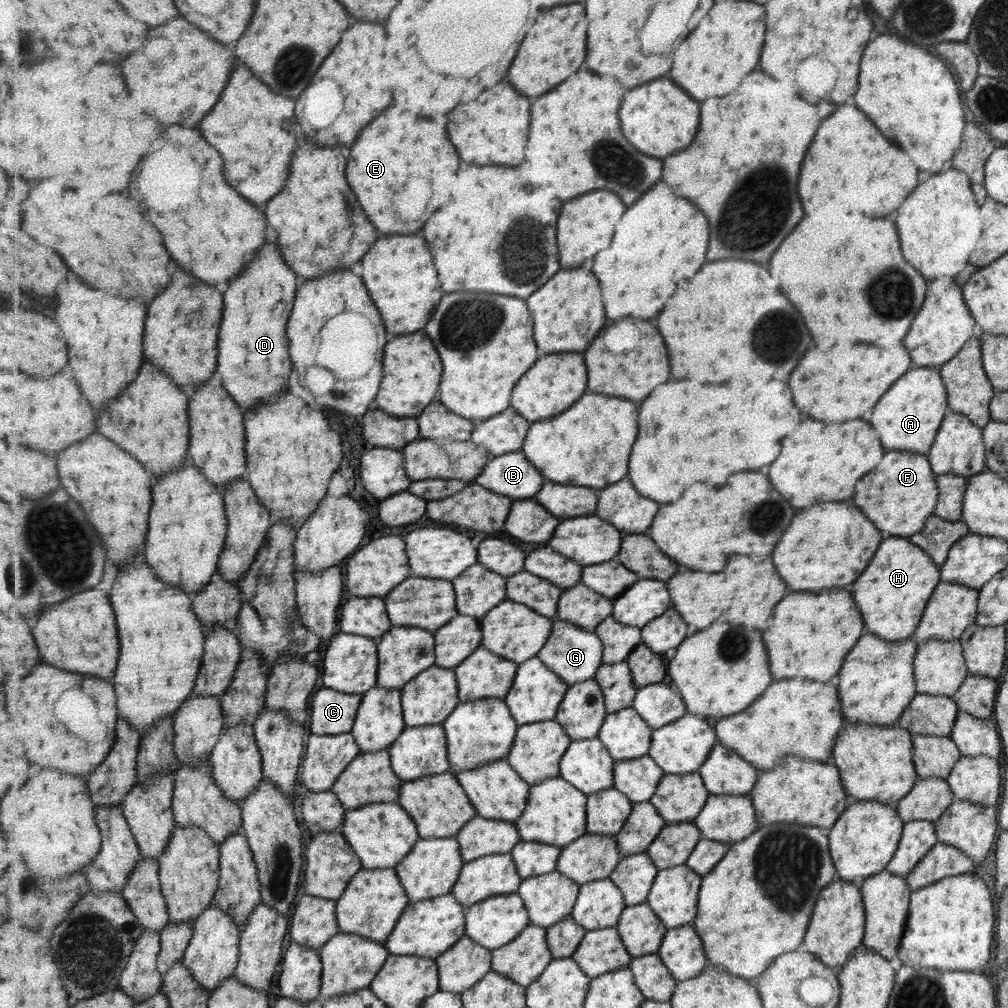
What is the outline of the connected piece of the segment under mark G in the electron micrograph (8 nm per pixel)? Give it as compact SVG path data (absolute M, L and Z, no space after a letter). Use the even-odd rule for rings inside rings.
M555 619L549 641L540 651L538 658L571 686L595 679L597 671L604 664L604 650L604 642L596 633L579 629L577 625L573 625L569 621Z

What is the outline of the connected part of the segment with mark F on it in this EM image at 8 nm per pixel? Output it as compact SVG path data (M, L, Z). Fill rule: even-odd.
M887 452L873 472L867 472L865 480L857 484L857 496L853 496L853 504L857 504L857 508L865 512L865 518L881 532L907 538L919 532L925 519L933 512L938 493L934 475L925 454Z

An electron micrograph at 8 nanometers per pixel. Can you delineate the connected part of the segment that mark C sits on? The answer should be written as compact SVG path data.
M323 687L313 697L309 732L319 736L352 732L364 695Z

